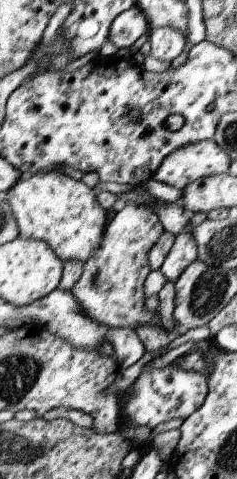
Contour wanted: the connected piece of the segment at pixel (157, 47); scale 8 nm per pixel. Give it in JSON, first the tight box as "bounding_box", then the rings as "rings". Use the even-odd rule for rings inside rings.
{"bounding_box":[148,26,187,63],"rings":[[[167,26],[149,30],[148,41],[151,44],[150,55],[170,63],[183,53],[187,45],[187,38],[179,29]]]}

